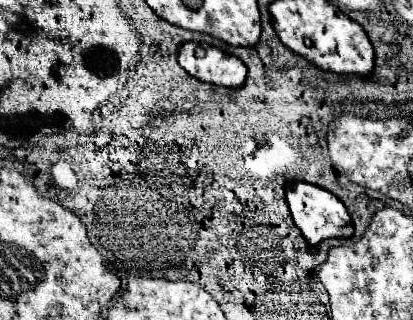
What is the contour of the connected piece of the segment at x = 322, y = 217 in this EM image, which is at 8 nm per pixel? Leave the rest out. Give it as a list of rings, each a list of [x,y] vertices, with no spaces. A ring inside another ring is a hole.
[[[291,181],[285,187],[285,199],[287,199],[295,225],[301,229],[303,237],[309,239],[309,243],[321,243],[323,239],[329,239],[329,237],[351,237],[353,235],[351,217],[345,205],[331,191],[305,183],[305,181]]]

